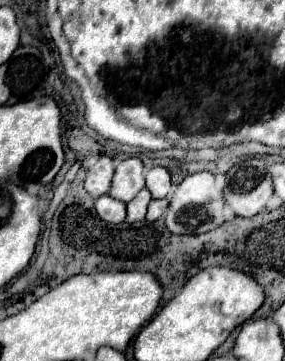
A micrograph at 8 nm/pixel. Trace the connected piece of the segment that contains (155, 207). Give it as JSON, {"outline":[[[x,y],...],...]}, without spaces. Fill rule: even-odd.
{"outline":[[[152,199],[150,205],[148,205],[148,215],[146,215],[146,221],[156,221],[162,217],[162,213],[166,211],[168,207],[168,199]]]}

